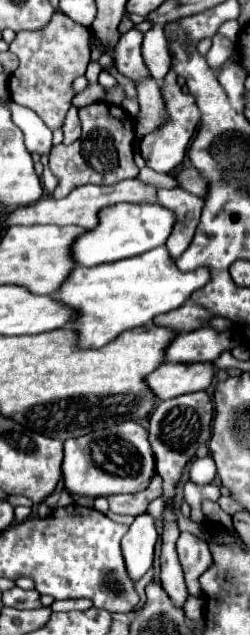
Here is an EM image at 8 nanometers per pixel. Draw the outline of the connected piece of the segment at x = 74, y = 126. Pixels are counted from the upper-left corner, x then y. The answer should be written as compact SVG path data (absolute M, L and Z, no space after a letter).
M71 110L65 118L65 124L62 126L64 133L63 144L71 144L81 136L81 122L77 118L77 110Z

